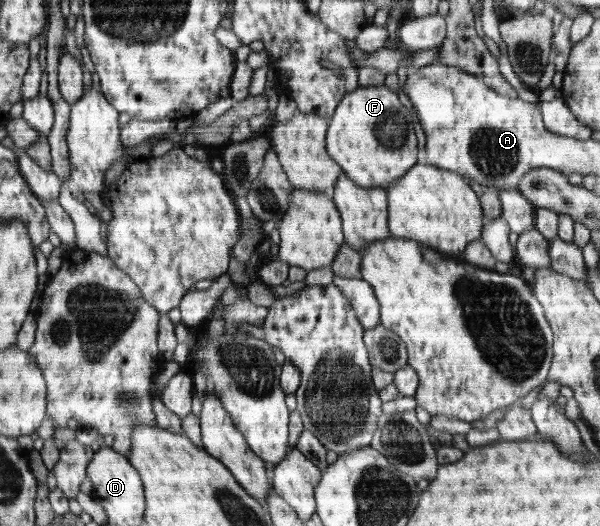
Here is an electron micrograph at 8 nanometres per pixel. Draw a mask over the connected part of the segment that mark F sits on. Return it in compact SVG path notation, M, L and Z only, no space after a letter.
M386 83L358 86L355 91L341 98L326 134L326 151L333 161L341 167L342 172L357 186L365 189L387 189L395 181L401 179L415 163L417 163L417 137L415 137L415 121L413 113L401 104L399 96L387 87Z

